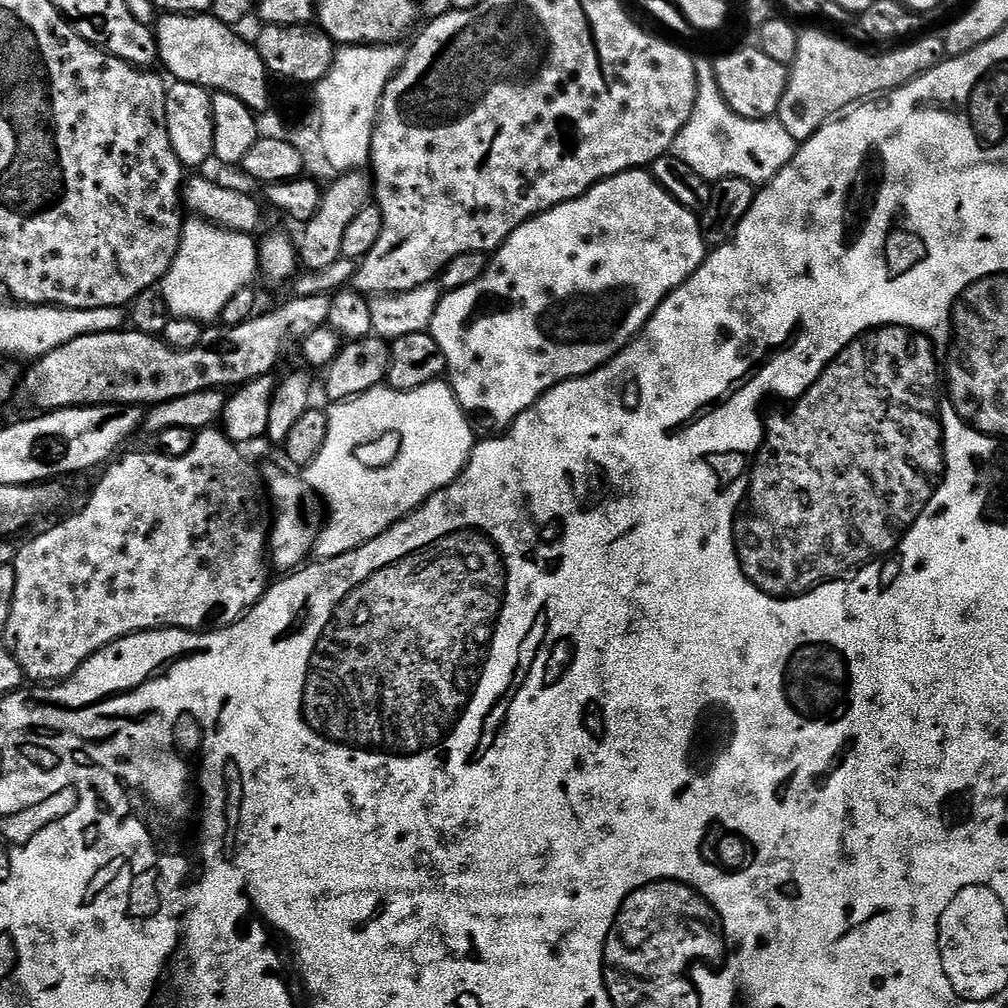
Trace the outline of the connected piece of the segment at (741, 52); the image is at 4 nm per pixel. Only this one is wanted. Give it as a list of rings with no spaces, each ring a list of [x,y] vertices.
[[[759,47],[740,48],[715,61],[714,75],[724,100],[742,118],[770,120],[779,113],[782,94],[788,85],[789,69],[768,58]]]

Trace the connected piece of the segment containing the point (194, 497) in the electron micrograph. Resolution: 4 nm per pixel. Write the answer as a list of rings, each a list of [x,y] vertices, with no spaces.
[[[220,430],[197,432],[194,446],[181,456],[161,456],[159,451],[151,451],[132,452],[129,456],[121,455],[115,462],[109,463],[103,469],[104,477],[97,482],[92,497],[85,502],[81,512],[76,512],[69,520],[46,529],[29,544],[19,545],[14,561],[16,569],[14,596],[10,606],[10,618],[2,629],[2,640],[7,644],[9,652],[29,681],[48,686],[53,682],[66,680],[74,675],[78,666],[82,666],[82,662],[86,662],[86,658],[122,638],[133,636],[135,632],[152,632],[156,628],[204,630],[215,624],[220,626],[232,624],[264,597],[265,587],[270,580],[268,577],[270,568],[266,563],[270,516],[269,513],[268,516],[264,513],[266,488],[262,483],[261,469],[248,464],[247,458],[240,453],[243,451]]]

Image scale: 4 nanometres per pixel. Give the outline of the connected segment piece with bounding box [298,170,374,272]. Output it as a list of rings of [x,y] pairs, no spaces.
[[[367,171],[346,172],[335,179],[329,188],[323,189],[314,218],[303,225],[300,240],[298,236],[298,260],[309,272],[324,271],[342,259],[342,237],[346,235],[346,226],[350,226],[358,210],[365,208],[374,196],[374,181]]]

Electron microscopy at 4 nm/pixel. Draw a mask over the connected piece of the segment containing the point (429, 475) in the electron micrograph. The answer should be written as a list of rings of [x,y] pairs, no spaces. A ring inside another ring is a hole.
[[[443,379],[430,382],[426,386],[418,386],[409,392],[400,392],[396,388],[381,386],[371,388],[369,392],[364,392],[361,396],[353,396],[350,400],[341,400],[333,403],[327,409],[328,429],[326,430],[326,442],[322,446],[319,454],[312,459],[311,464],[303,469],[302,479],[313,493],[316,492],[324,499],[324,504],[328,507],[328,521],[316,533],[316,543],[314,552],[320,560],[329,560],[330,558],[338,558],[342,554],[346,554],[355,548],[361,548],[366,542],[370,542],[385,532],[390,526],[397,524],[404,516],[408,516],[414,509],[425,504],[433,494],[443,488],[449,488],[454,481],[463,472],[464,467],[468,465],[468,459],[474,447],[474,439],[472,440],[472,424],[463,408],[456,401],[456,396],[452,393],[451,384]]]

